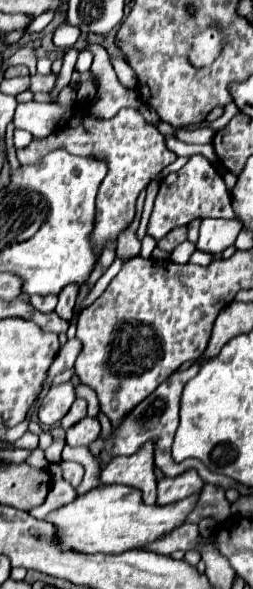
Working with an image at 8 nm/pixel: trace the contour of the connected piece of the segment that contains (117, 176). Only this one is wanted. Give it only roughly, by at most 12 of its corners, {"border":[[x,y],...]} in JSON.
{"border":[[78,102],[68,122],[16,150],[102,158],[90,236],[96,260],[136,216],[138,194],[178,156],[134,108]]}

